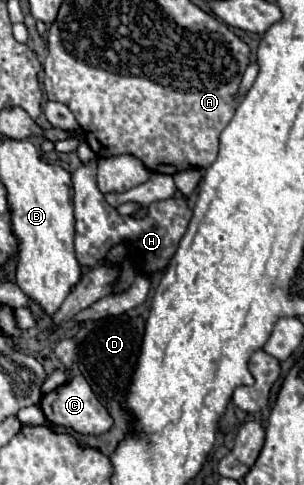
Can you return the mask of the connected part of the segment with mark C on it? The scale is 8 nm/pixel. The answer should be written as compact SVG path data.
M76 375L72 377L70 383L54 389L52 393L46 393L42 397L42 411L46 415L46 419L54 425L64 425L64 427L70 427L74 431L80 431L80 433L90 433L90 435L102 435L104 431L108 431L112 427L112 417L110 413L106 411L106 407L96 399L94 391L90 389L88 381L82 377L82 375Z

